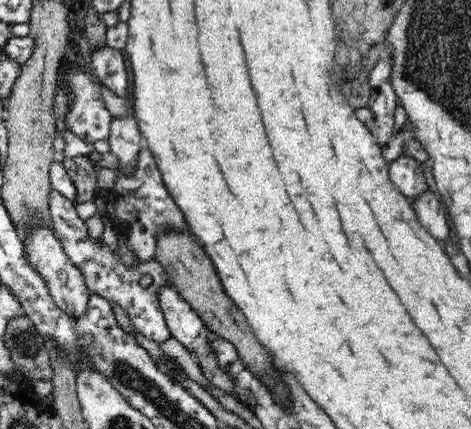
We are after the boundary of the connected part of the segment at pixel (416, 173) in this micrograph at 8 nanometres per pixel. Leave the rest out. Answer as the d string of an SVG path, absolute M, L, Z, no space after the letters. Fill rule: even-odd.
M406 154L389 162L389 177L394 186L406 197L414 198L427 188L420 162Z

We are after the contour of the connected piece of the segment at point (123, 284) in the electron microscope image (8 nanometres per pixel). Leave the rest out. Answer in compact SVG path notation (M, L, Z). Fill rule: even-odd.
M50 190L48 202L53 220L53 232L60 239L68 258L82 271L88 290L103 296L108 302L120 304L135 325L135 330L140 331L145 338L158 343L166 342L171 338L171 332L161 312L160 303L161 288L164 285L170 285L169 276L164 267L155 258L152 258L148 262L137 261L136 266L128 268L102 239L91 240L86 223L76 213L73 201L57 190ZM142 276L152 277L152 284L148 288L140 285Z

